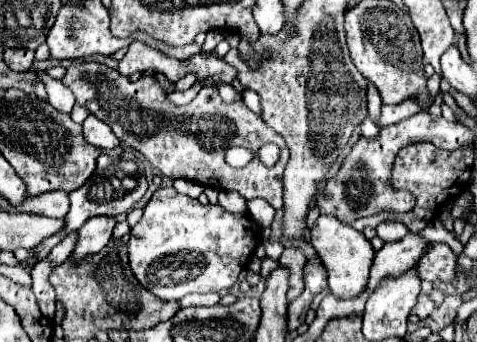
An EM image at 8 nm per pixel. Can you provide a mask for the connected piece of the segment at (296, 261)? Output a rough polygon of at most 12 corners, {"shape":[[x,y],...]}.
{"shape":[[285,248],[279,264],[289,270],[289,302],[303,292],[305,252]]}

